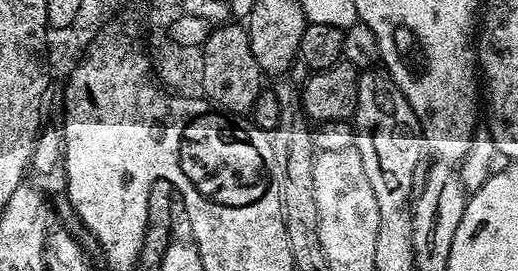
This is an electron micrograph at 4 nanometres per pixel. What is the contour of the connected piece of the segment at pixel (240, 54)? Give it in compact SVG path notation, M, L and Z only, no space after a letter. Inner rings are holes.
M239 22L212 27L204 42L203 57L205 58L205 82L203 96L212 104L232 114L250 113L253 102L261 90L261 73L253 52L249 50L249 38L246 27Z

